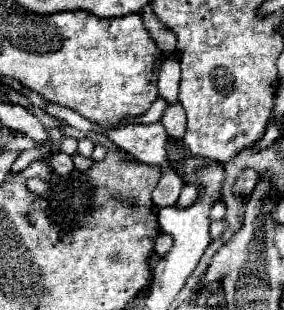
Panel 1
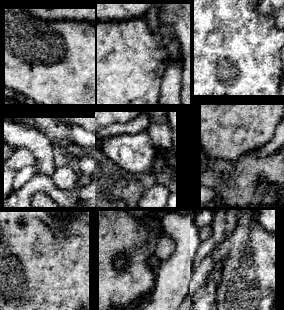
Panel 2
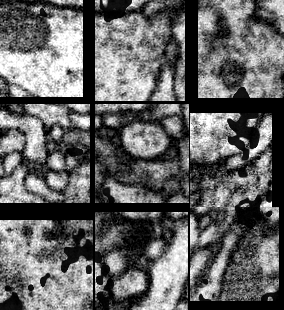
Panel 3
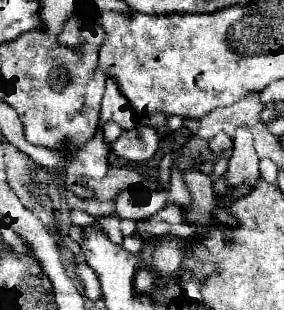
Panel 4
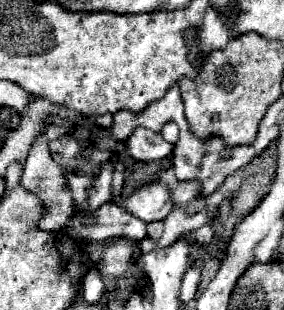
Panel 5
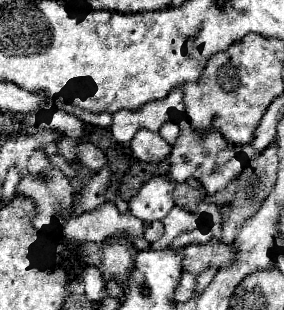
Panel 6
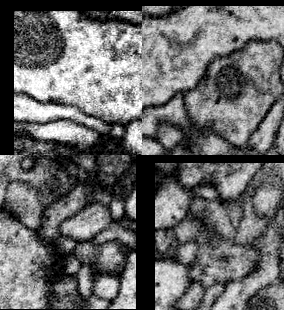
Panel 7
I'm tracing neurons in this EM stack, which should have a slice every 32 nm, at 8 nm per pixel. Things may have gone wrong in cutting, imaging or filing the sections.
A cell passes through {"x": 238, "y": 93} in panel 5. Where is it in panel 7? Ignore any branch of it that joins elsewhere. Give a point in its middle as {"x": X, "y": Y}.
{"x": 236, "y": 93}

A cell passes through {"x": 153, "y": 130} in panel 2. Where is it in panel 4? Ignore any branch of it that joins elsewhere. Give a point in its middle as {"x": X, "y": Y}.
{"x": 112, "y": 131}

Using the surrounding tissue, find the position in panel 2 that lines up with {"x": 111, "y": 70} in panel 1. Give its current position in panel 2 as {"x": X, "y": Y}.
{"x": 113, "y": 74}

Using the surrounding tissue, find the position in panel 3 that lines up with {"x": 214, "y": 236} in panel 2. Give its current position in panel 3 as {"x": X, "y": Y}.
{"x": 217, "y": 223}

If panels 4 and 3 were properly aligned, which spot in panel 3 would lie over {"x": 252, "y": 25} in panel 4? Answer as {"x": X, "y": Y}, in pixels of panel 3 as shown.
{"x": 19, "y": 19}

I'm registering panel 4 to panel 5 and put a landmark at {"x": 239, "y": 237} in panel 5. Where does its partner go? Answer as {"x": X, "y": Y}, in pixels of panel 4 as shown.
{"x": 44, "y": 237}

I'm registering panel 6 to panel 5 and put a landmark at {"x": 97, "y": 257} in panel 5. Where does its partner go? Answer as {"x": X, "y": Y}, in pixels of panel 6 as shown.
{"x": 97, "y": 257}

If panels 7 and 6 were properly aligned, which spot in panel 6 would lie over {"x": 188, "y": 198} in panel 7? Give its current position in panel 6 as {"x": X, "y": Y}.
{"x": 175, "y": 191}

